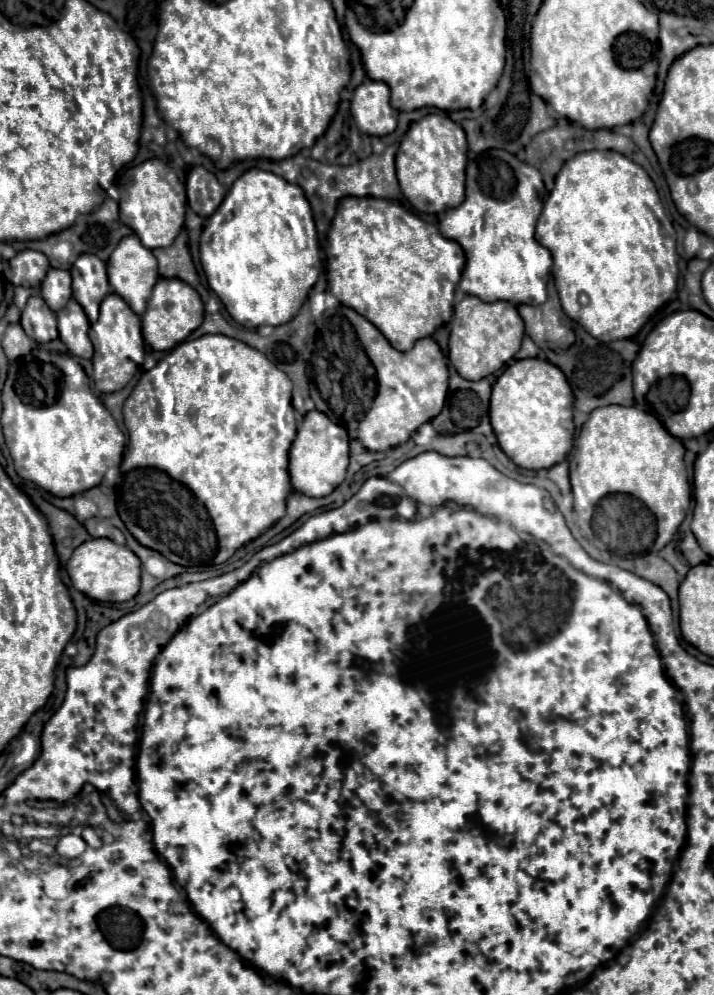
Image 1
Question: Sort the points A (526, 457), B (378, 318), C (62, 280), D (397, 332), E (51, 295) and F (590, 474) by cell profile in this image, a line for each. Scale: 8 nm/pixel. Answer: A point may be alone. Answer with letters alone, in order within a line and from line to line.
A
B D
C E
F

